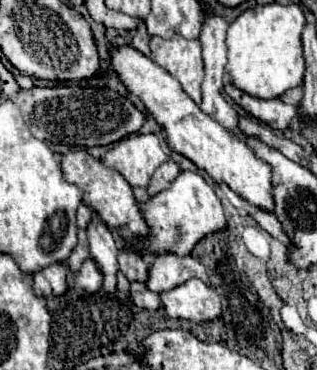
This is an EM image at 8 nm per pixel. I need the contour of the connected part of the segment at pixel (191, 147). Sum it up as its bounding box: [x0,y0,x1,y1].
[111,45,275,211]

